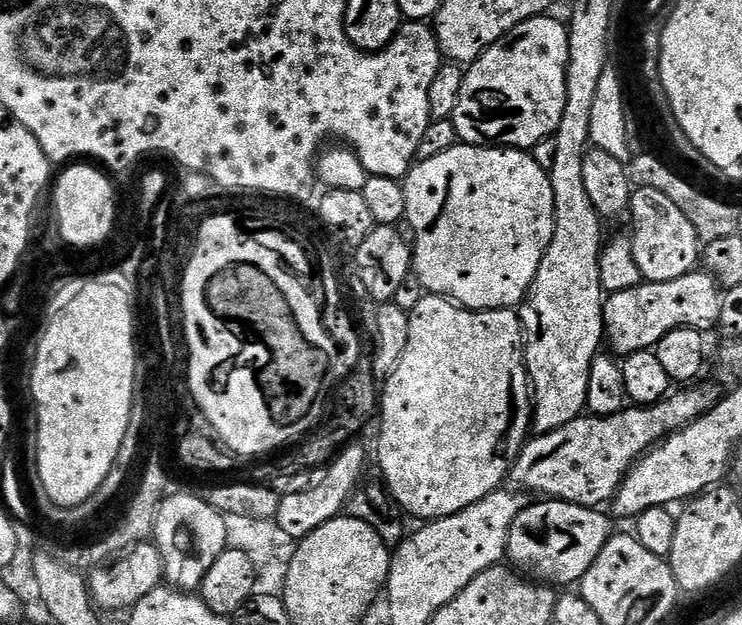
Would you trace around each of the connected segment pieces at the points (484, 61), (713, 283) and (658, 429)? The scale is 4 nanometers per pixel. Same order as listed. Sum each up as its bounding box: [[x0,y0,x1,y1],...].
[[452,14,568,150],[604,270,722,358],[511,380,725,508]]

